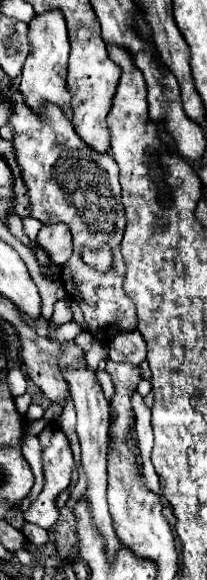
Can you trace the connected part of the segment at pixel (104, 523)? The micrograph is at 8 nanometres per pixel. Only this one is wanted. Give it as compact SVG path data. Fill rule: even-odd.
M72 341L64 343L64 353L60 355L60 369L68 369L68 373L64 373L64 379L70 383L70 391L74 397L74 405L76 405L76 415L78 415L78 423L76 423L76 433L80 439L80 447L82 447L82 467L86 471L88 477L88 503L90 503L90 511L94 515L94 523L96 527L100 527L100 533L106 537L106 545L108 545L108 555L114 555L116 549L120 547L118 535L112 527L112 519L108 513L108 503L106 503L106 449L108 449L108 427L110 427L110 403L102 393L100 383L96 381L96 375L92 369L88 367L78 367L78 357L82 355L82 349L78 349Z

